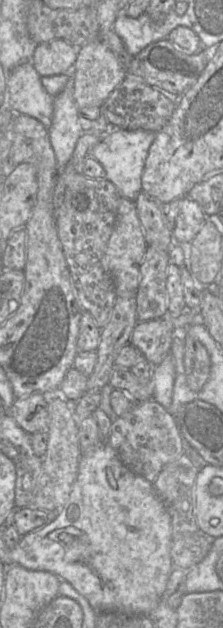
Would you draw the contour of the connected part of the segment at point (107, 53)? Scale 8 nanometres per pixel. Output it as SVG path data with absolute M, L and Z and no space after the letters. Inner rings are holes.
M101 41L77 48L77 60L72 69L77 108L101 107L123 82L127 69Z

